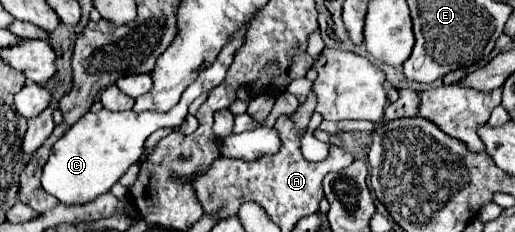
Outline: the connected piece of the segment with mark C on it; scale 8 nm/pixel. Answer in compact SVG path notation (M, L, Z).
M249 21L245 25L241 25L233 33L233 37L229 37L225 47L219 51L217 61L209 69L205 69L193 85L189 85L185 89L179 105L173 107L171 111L167 111L167 113L155 113L155 111L135 113L133 109L129 109L129 111L115 113L109 109L101 109L99 113L85 113L53 145L51 157L49 157L47 165L43 167L43 177L41 177L43 189L47 193L55 195L65 205L83 205L83 203L89 203L95 197L107 193L123 177L123 173L141 157L143 143L153 131L157 131L161 127L179 127L187 115L187 107L191 105L191 101L197 99L201 93L209 93L211 89L221 85L237 49L245 41L247 27L249 27Z

